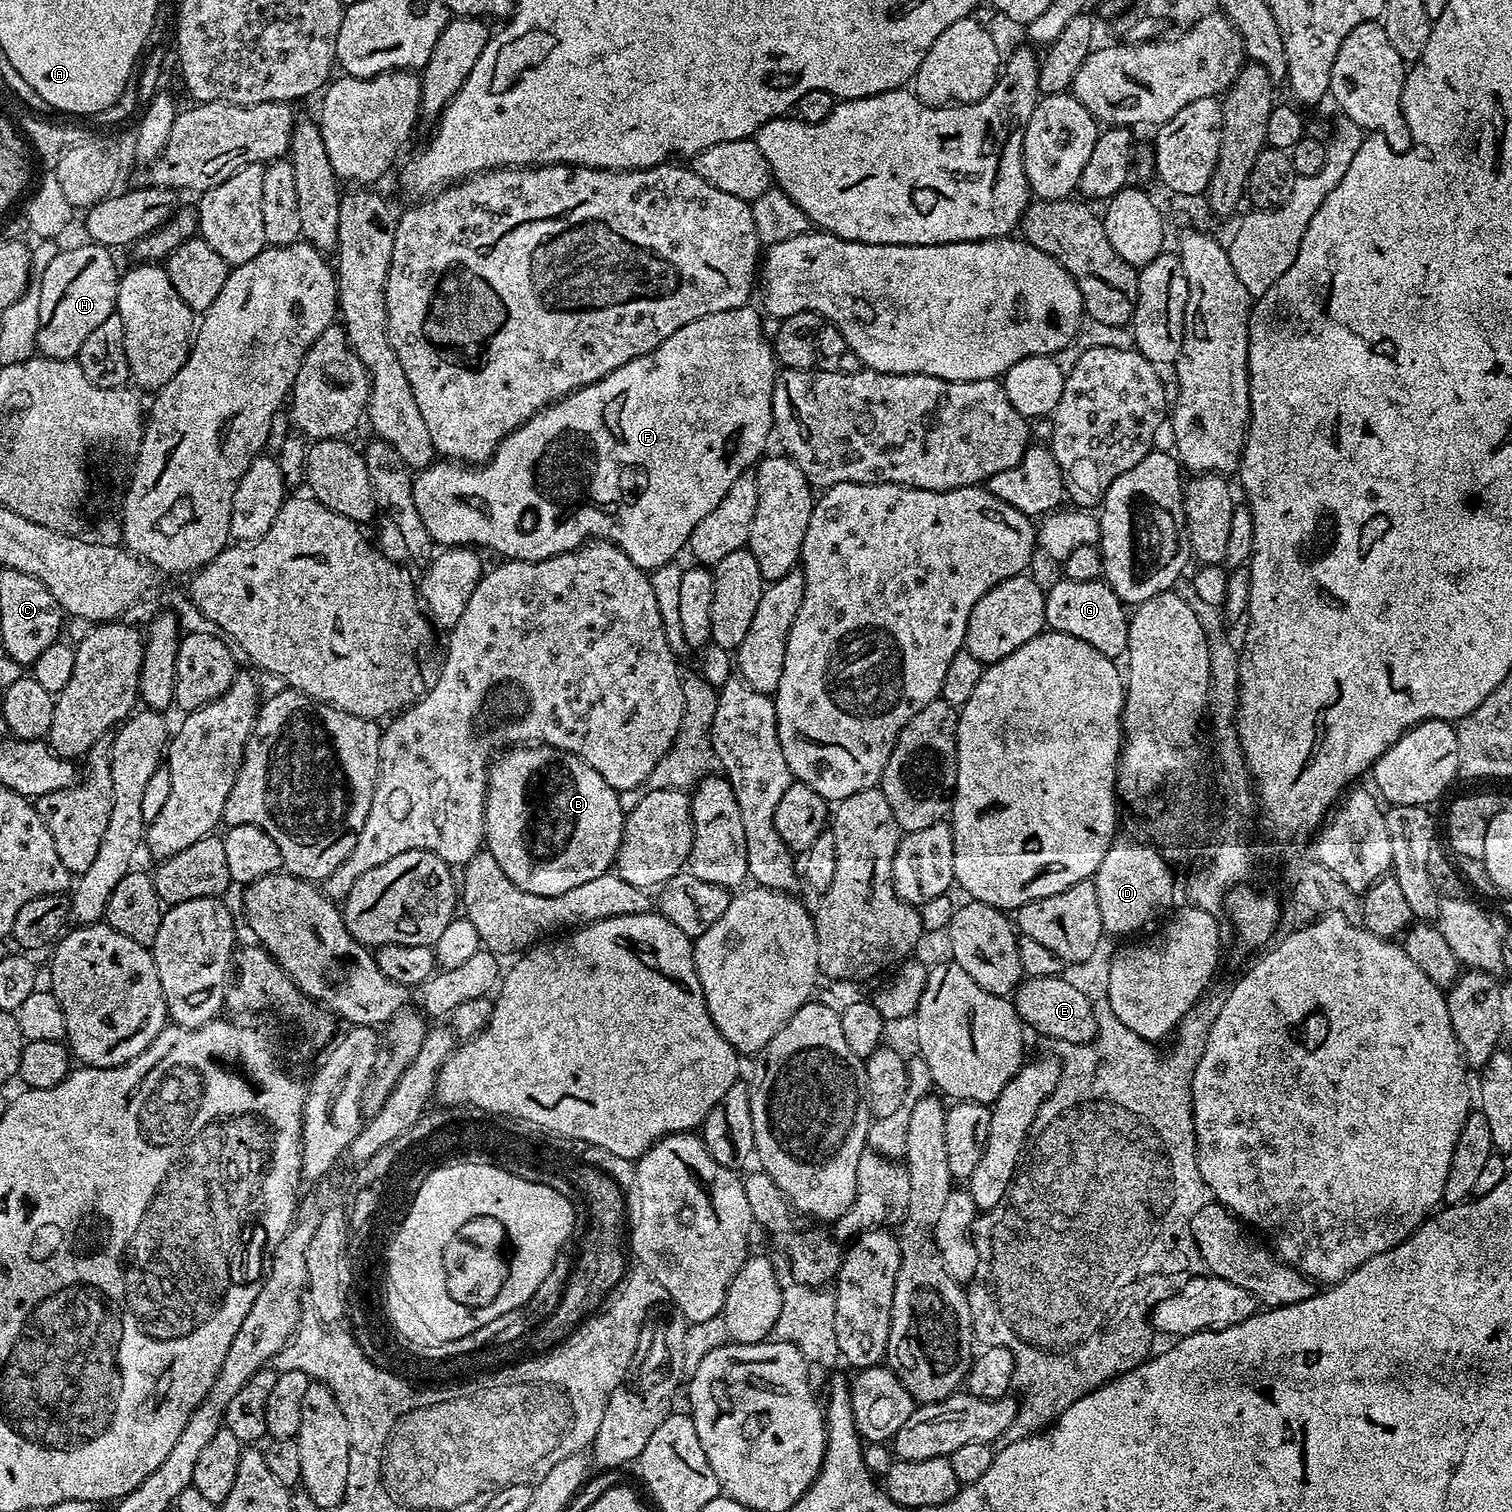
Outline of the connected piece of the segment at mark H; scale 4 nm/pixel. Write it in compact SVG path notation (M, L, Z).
M89 243L87 247L84 261L61 286L60 301L53 306L52 313L49 311L43 317L36 340L36 352L41 356L49 356L52 360L76 360L82 342L86 342L87 336L115 313L121 277L121 273L116 272L116 260L112 257L115 255L103 244Z

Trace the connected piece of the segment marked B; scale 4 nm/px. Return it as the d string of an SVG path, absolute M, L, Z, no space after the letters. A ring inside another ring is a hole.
M535 742L529 743L527 746L509 747L503 754L497 755L488 766L488 793L484 803L484 843L486 850L494 856L503 873L510 878L510 881L514 882L518 890L529 891L530 894L538 895L563 894L566 890L581 885L582 882L593 881L598 875L606 874L615 865L618 846L622 842L622 830L626 815L625 805L620 805L620 800L622 800L621 793L610 787L606 778L602 778L602 774L598 774L598 770L586 766L586 762L579 760L572 752L563 752L550 747L548 744Z

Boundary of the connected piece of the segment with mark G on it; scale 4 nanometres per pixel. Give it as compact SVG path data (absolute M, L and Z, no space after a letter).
M1062 578L1045 591L1044 601L1044 622L1051 631L1070 634L1070 638L1082 638L1082 642L1086 642L1086 646L1094 646L1098 654L1120 658L1127 653L1130 616L1118 594L1114 594L1114 590L1103 579L1072 581Z

